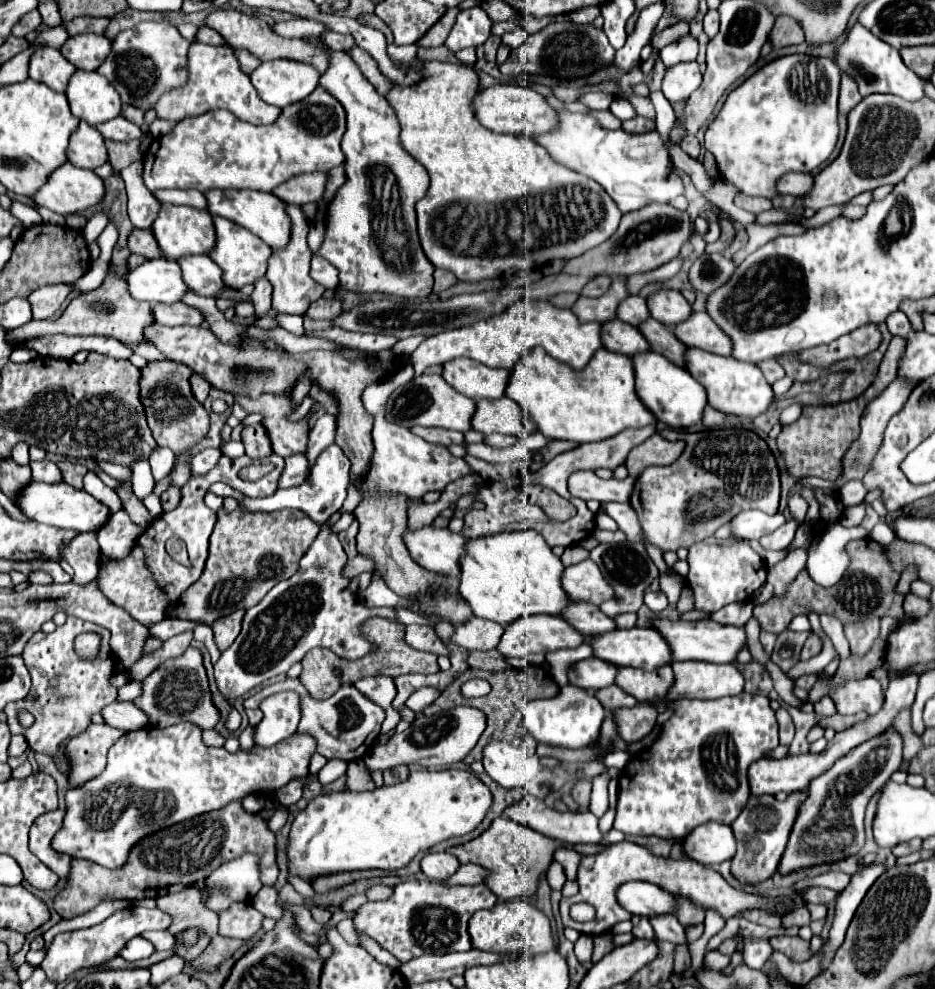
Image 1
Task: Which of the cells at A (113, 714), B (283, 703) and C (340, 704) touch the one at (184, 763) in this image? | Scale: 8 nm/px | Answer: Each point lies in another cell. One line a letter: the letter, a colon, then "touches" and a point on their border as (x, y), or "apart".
A: touches (137, 729)
B: touches (276, 742)
C: touches (310, 735)

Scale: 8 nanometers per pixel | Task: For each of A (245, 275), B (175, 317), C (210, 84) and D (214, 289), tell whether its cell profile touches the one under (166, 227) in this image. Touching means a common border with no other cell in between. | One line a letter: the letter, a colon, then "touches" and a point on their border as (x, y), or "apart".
A: touches (215, 234)
B: apart
C: apart
D: touches (193, 255)

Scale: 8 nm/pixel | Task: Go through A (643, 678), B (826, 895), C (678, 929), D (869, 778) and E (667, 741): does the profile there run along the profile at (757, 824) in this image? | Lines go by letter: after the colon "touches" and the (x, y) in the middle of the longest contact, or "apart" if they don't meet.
A: apart
B: apart
C: apart
D: touches (792, 828)
E: touches (741, 810)

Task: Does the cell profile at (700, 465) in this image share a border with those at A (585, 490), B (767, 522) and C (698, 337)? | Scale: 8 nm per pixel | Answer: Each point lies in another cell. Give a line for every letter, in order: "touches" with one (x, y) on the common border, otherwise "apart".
A: touches (632, 489)
B: touches (753, 508)
C: apart

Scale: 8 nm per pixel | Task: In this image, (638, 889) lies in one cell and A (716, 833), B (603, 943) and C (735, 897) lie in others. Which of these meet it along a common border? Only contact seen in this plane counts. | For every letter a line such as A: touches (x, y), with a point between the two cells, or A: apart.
A: apart
B: apart
C: touches (645, 882)

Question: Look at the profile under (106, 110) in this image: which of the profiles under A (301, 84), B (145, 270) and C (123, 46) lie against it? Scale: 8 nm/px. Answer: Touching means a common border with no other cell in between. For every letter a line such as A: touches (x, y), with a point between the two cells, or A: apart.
A: apart
B: apart
C: touches (112, 86)

